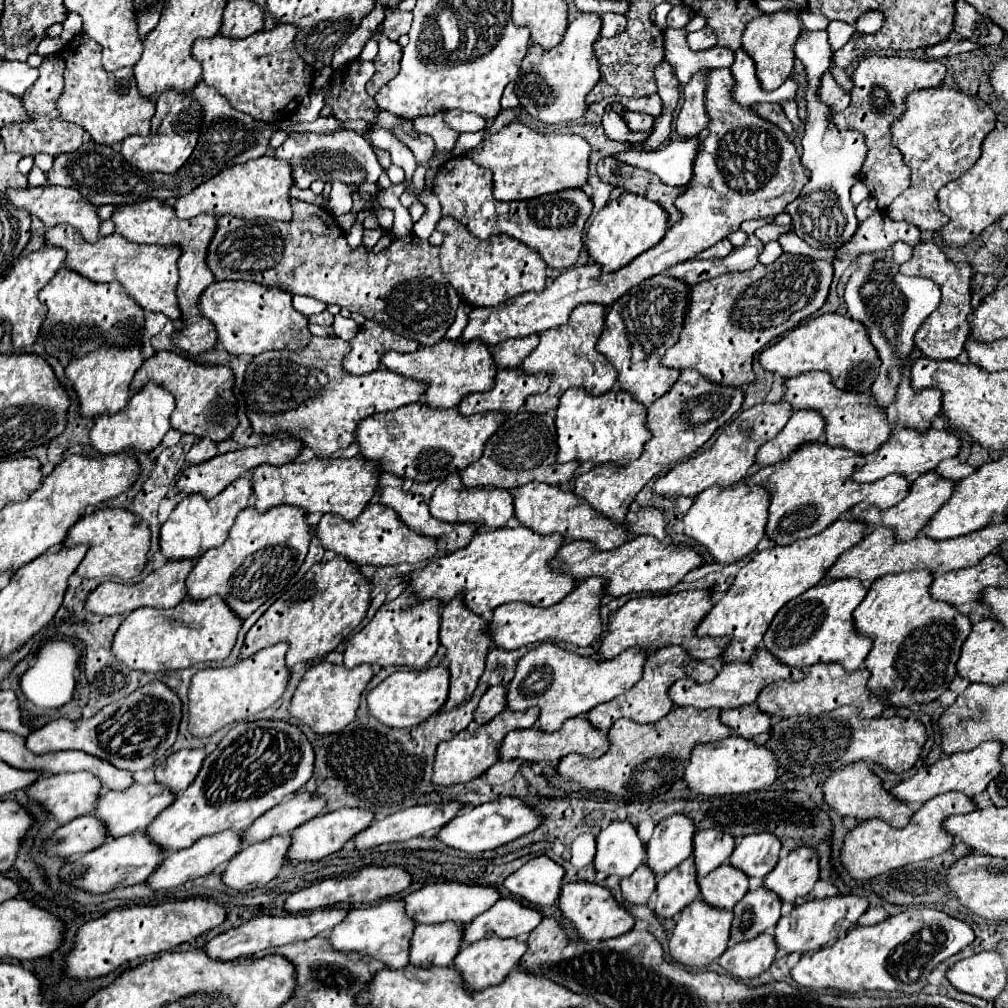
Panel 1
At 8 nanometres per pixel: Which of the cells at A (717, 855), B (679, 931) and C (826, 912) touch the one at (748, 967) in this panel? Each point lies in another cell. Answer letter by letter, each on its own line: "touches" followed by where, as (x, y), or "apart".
A: apart
B: touches (723, 951)
C: touches (775, 941)

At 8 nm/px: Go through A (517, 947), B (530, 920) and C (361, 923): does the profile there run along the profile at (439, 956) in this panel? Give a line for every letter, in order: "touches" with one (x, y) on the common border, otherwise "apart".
A: touches (455, 956)
B: touches (462, 936)
C: touches (408, 943)

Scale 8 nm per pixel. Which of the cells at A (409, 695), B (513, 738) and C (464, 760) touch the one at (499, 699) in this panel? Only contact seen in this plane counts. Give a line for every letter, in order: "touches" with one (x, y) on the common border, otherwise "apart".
A: apart
B: apart
C: touches (488, 720)

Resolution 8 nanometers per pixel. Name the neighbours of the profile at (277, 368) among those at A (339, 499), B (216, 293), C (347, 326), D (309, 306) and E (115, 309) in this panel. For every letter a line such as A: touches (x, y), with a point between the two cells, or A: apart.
A: touches (325, 456)
B: touches (282, 349)
C: touches (342, 337)
D: apart
E: apart

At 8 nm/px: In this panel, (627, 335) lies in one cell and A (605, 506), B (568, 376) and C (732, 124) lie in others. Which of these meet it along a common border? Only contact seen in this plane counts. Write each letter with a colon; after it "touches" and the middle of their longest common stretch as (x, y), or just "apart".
A: touches (666, 392)
B: touches (602, 354)
C: touches (635, 286)

